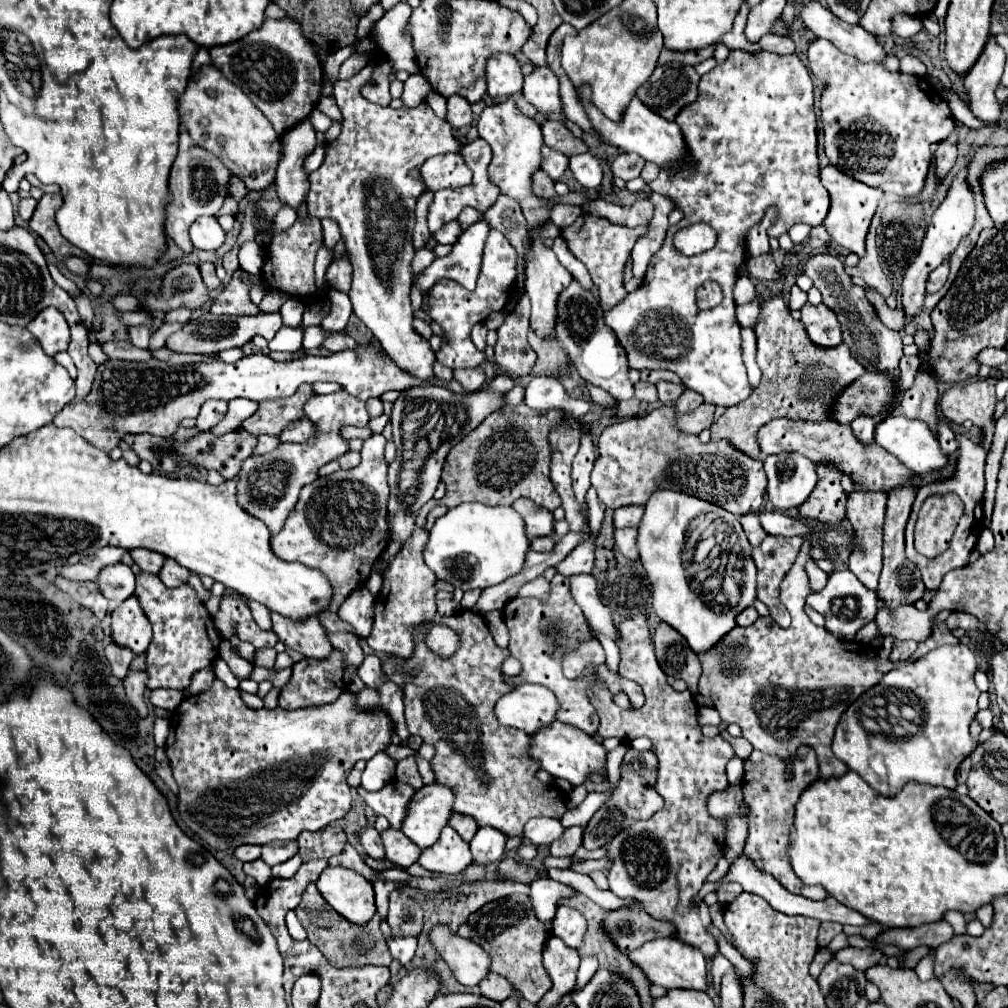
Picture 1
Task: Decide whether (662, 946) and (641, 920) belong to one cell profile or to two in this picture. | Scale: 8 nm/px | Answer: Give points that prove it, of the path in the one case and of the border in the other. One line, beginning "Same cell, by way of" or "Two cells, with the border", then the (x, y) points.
Two cells, with the border (628, 955), (637, 947), (643, 945), (643, 943), (652, 941), (657, 937), (676, 937)

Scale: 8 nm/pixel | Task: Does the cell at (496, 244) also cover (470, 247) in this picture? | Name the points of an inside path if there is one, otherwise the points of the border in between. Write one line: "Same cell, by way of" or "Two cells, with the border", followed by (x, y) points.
Two cells, with the border (429, 290), (431, 290), (435, 283), (439, 282), (439, 279), (452, 279), (469, 291), (475, 289), (482, 263), (484, 246), (488, 236), (493, 231)

